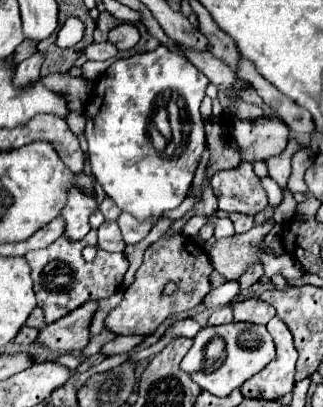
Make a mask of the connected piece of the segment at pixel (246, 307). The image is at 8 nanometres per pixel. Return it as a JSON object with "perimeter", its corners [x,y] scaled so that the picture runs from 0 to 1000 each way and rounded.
{"perimeter":[[[768,732],[724,747],[724,786],[731,791],[780,791],[780,796],[830,796],[830,786],[854,771],[854,762],[805,737],[805,732]]]}

